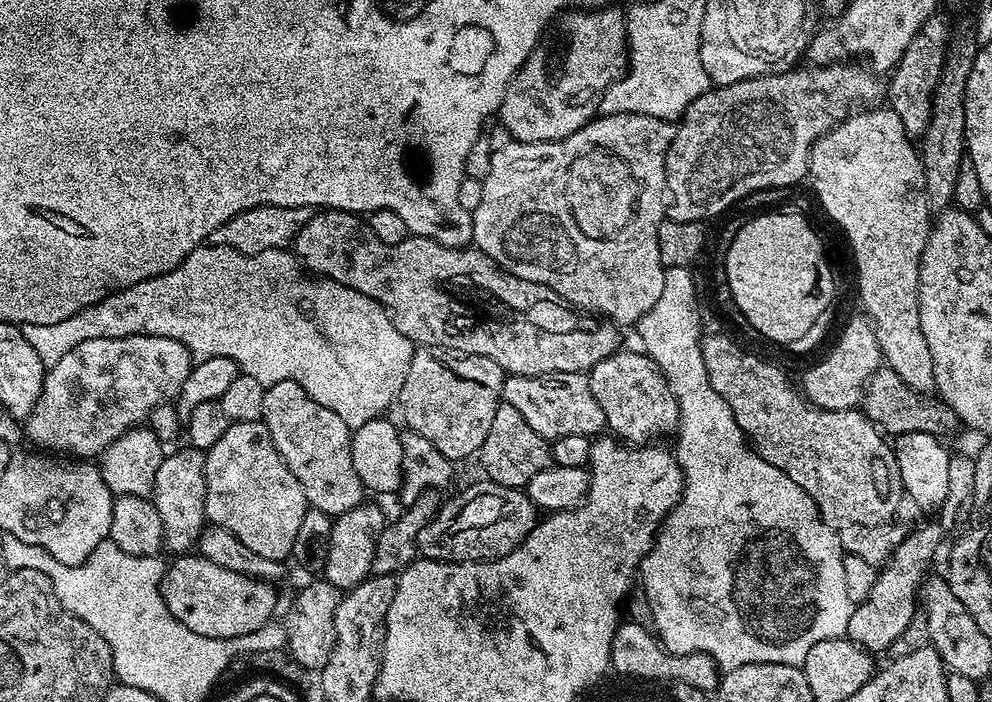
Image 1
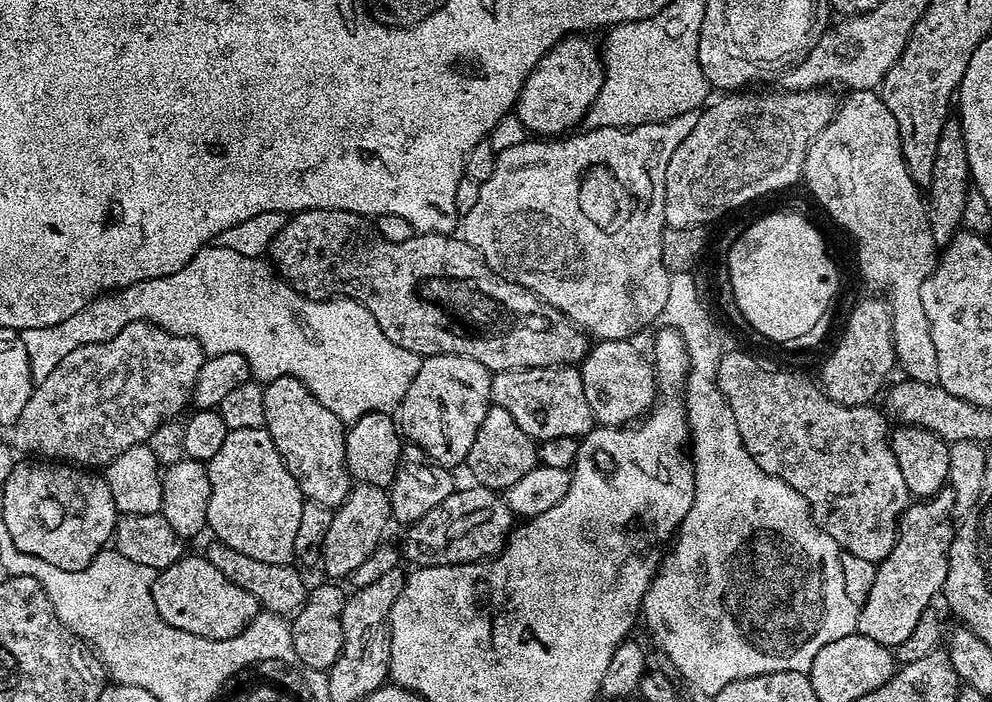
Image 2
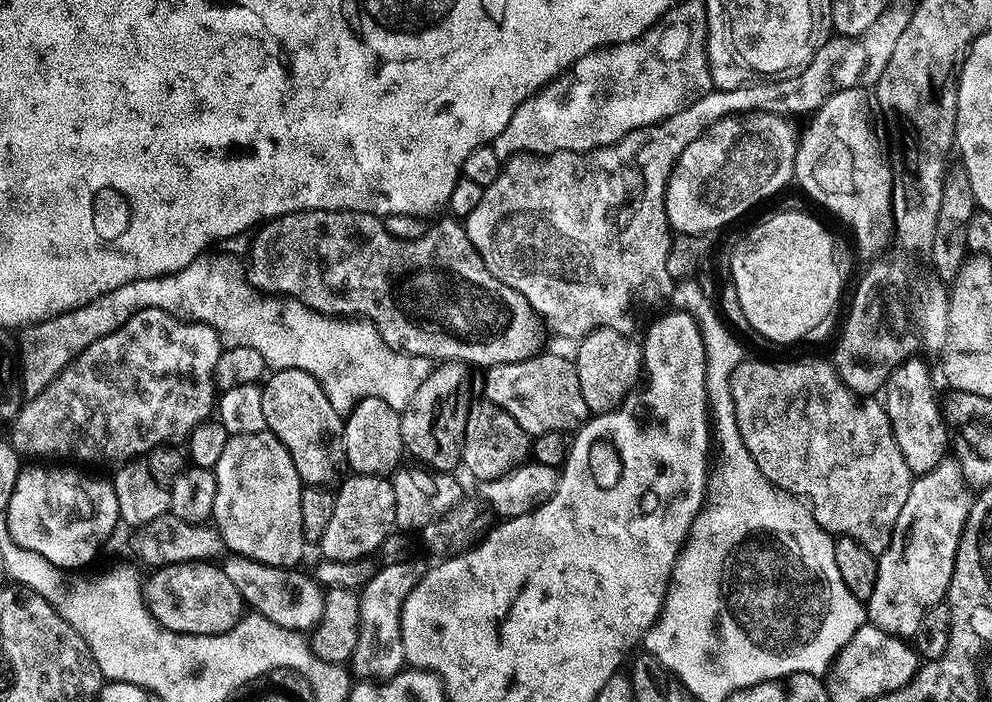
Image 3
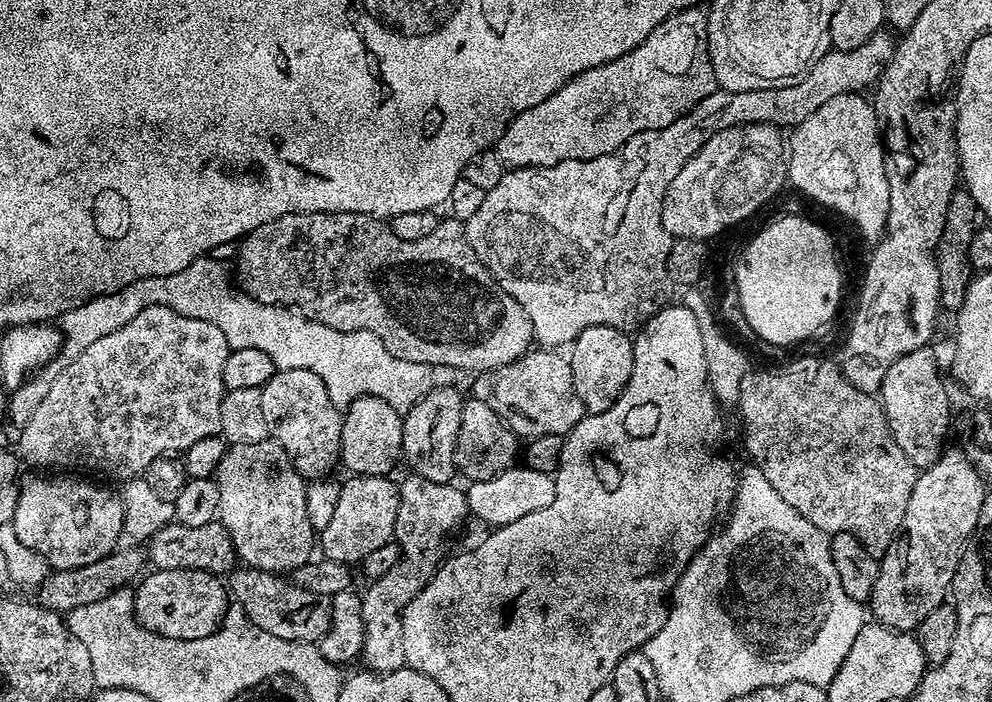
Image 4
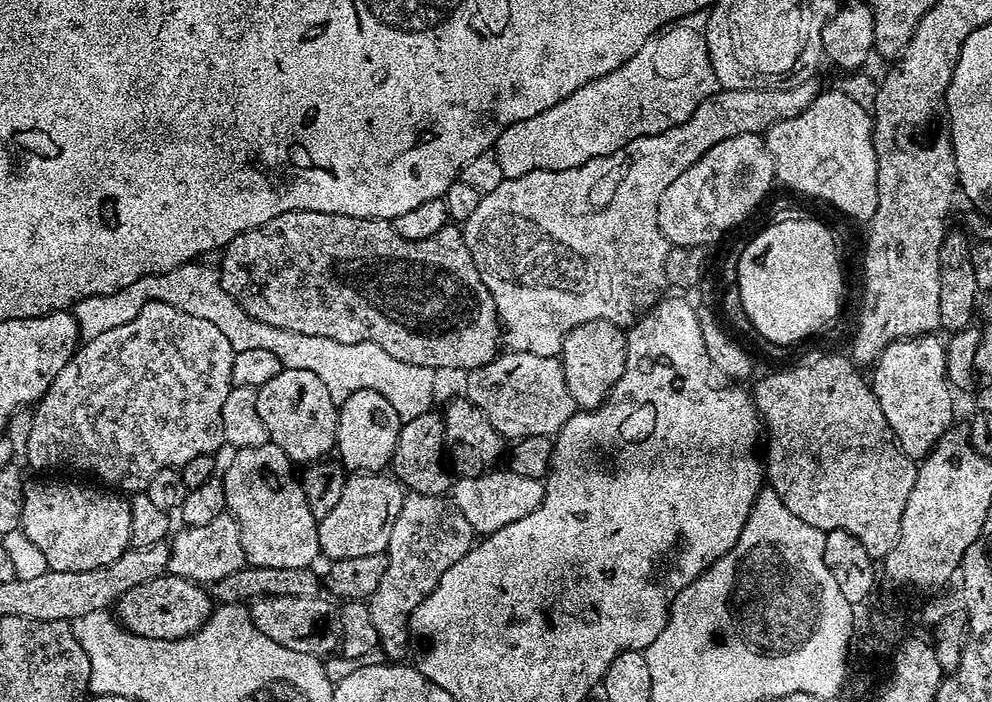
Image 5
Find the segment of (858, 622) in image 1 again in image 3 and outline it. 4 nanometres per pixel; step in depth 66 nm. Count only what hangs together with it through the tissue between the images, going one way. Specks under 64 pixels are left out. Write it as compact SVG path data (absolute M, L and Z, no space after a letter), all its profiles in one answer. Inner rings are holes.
M946 458L927 475L913 479L906 506L898 513L890 546L879 553L876 561L874 594L866 602L867 623L888 636L916 635L923 616L947 597L972 502L970 489L955 459Z

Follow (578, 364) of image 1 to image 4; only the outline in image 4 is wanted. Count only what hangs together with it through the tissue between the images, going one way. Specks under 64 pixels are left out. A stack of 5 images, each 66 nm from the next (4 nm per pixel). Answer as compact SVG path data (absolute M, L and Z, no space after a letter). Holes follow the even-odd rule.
M291 212L282 218L274 218L274 222L266 222L239 241L238 251L234 256L234 272L238 277L241 289L247 290L251 295L265 301L279 301L281 305L291 306L303 315L343 332L372 332L398 358L406 358L410 362L422 362L444 368L469 368L472 372L491 373L493 368L501 364L514 362L534 344L532 323L526 310L510 294L506 294L493 283L488 268L474 254L474 246L470 246L465 225L459 220L451 218L441 219L434 231L426 234L426 238L417 238L414 242L406 242L406 238L398 238L394 234L391 223L385 222L379 216L367 216L357 212Z

